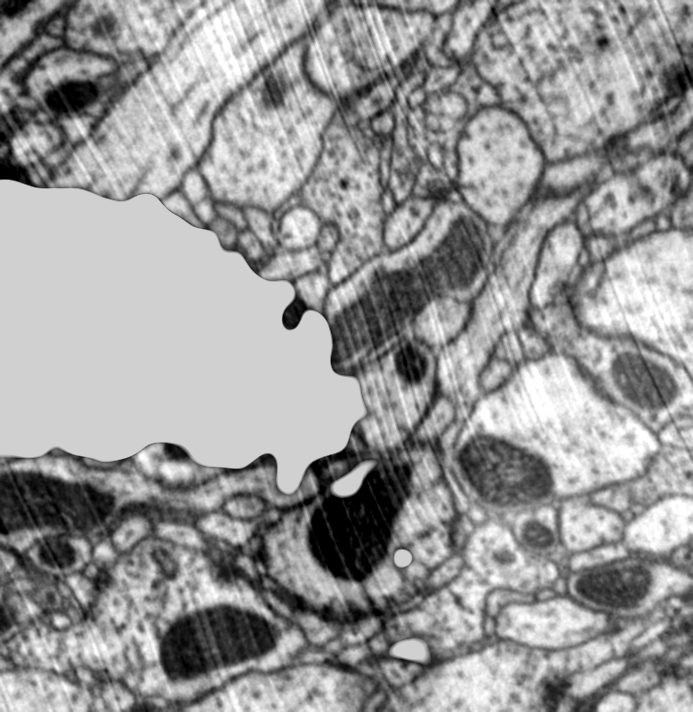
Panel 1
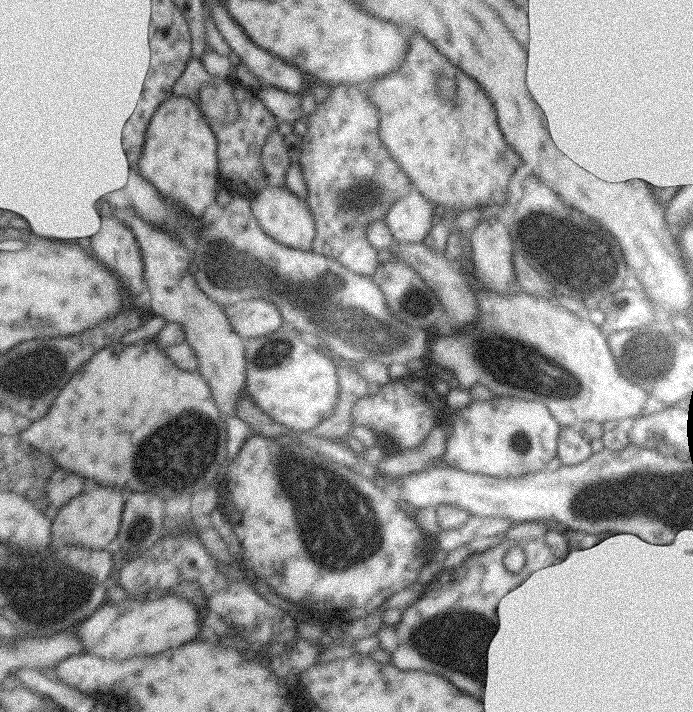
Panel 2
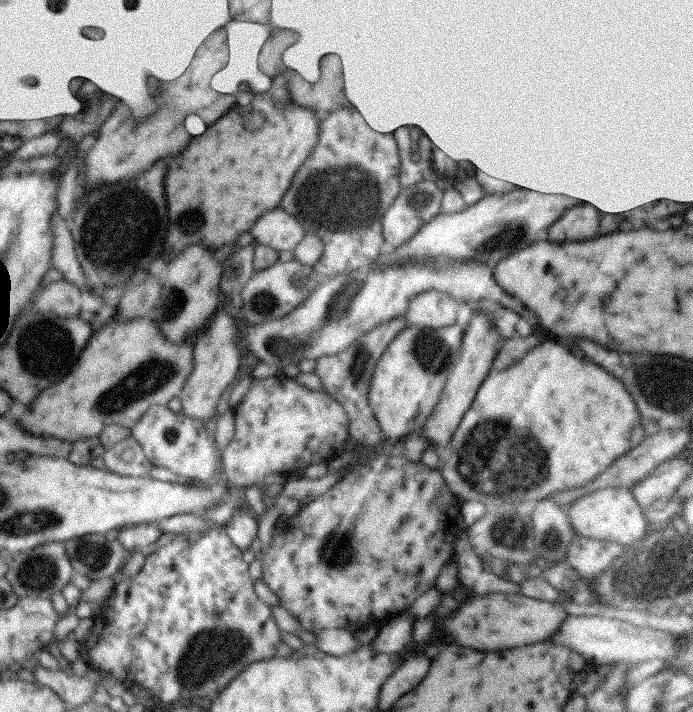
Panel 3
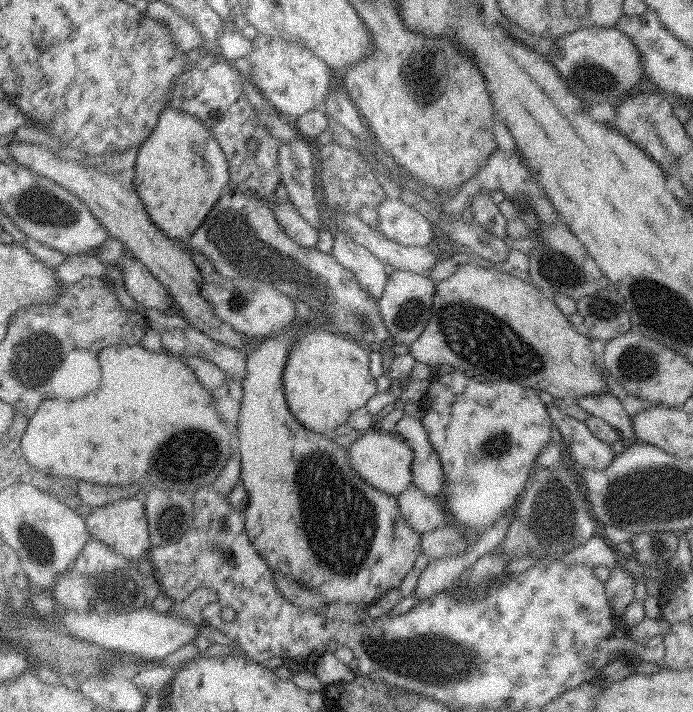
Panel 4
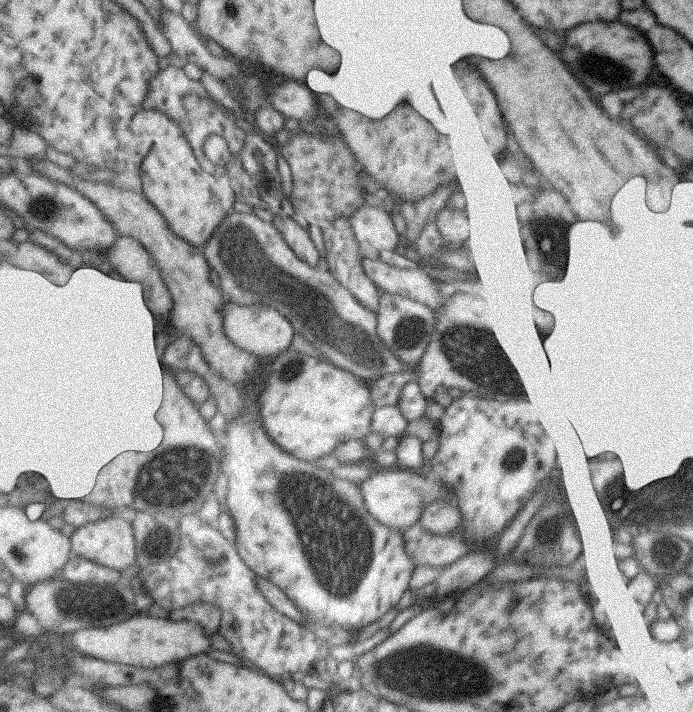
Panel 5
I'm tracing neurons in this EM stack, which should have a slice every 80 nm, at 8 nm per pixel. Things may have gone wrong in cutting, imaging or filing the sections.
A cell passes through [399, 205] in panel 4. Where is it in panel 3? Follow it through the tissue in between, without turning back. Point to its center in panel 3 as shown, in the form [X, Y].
[276, 229]

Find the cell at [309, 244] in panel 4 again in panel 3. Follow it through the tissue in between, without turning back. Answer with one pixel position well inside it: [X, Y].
[413, 204]

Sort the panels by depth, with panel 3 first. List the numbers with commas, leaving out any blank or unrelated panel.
3, 2, 1, 5, 4

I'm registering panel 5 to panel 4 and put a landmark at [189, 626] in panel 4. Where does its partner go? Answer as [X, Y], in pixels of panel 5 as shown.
[196, 639]

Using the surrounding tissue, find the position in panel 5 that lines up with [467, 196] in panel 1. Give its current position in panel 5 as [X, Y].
[225, 207]

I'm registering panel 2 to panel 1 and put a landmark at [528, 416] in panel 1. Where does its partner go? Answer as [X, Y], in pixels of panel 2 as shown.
[154, 397]

